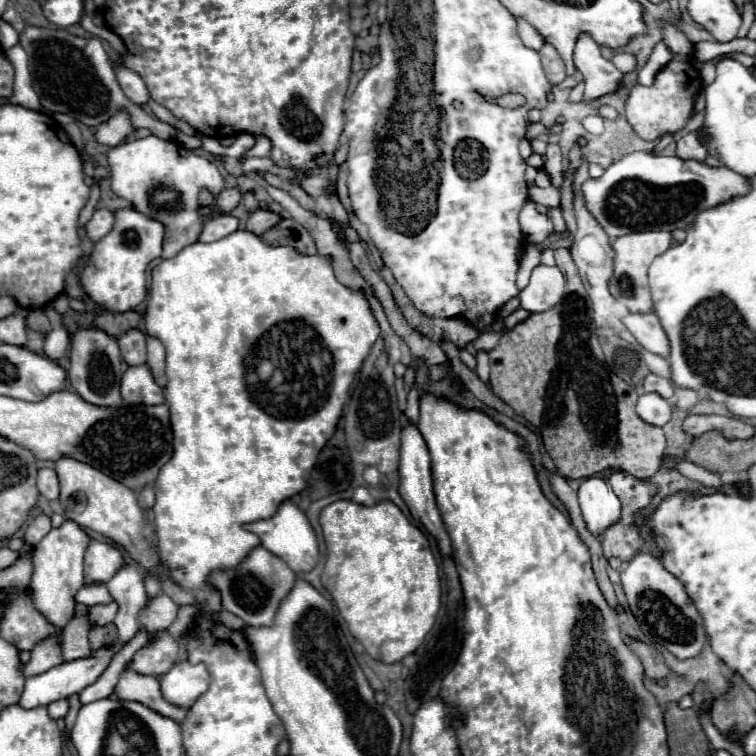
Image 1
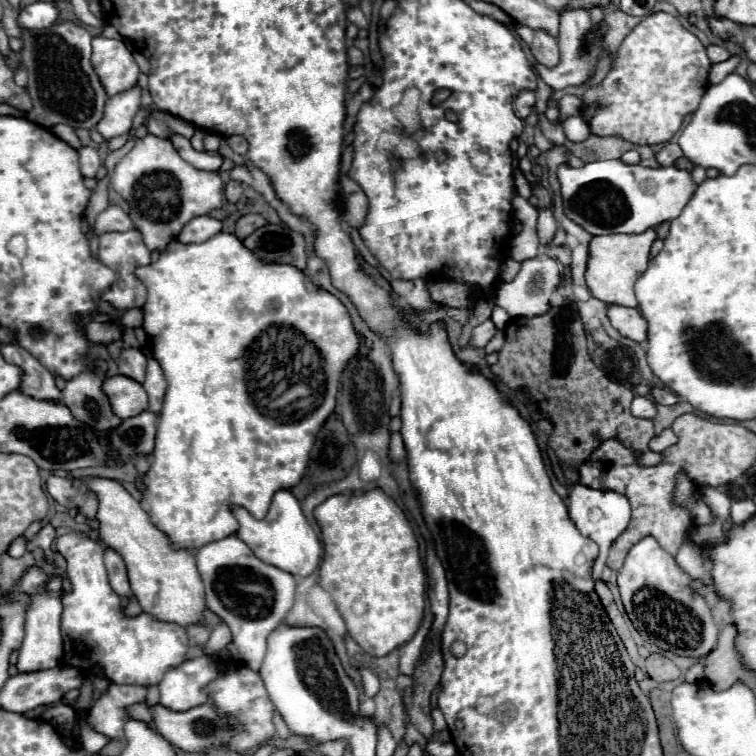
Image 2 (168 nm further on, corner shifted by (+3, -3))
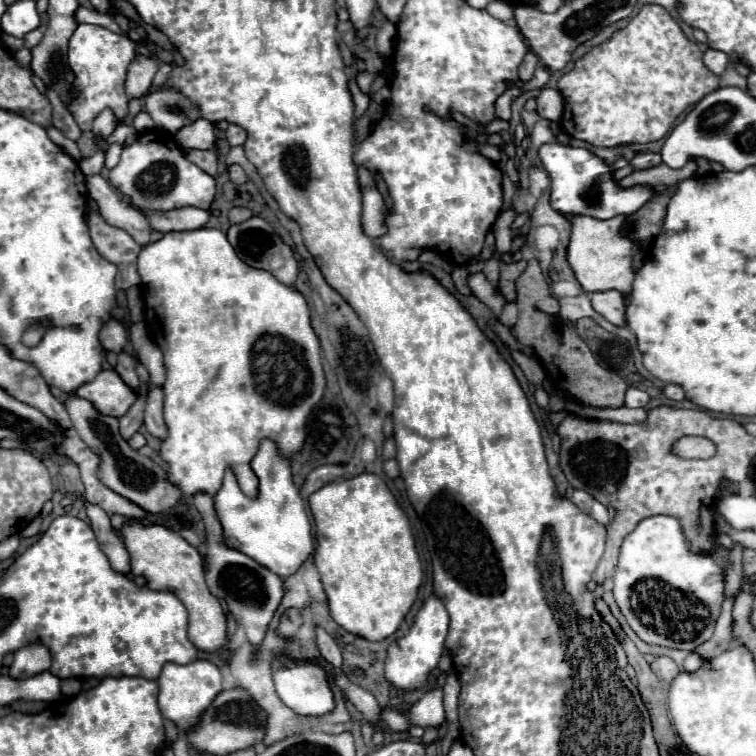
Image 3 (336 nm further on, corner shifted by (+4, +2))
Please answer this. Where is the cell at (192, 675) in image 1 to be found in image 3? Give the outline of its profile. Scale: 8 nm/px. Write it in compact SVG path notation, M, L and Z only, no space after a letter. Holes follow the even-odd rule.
M197 659L189 665L163 665L163 671L157 679L159 683L159 709L161 715L173 721L181 733L189 733L193 725L201 721L201 715L211 705L211 701L221 693L221 671L207 659Z

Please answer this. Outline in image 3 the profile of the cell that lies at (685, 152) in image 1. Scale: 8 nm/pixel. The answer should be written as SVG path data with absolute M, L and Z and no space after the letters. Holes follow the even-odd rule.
M639 153L629 163L631 163L631 167L635 171L641 171L641 169L649 169L649 167L659 165L661 163L661 157L659 157L659 153Z

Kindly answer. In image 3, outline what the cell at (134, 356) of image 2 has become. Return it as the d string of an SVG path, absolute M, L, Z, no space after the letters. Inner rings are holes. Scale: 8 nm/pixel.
M119 353L119 361L117 361L117 367L115 367L115 371L119 373L119 377L135 391L135 393L139 393L139 377L137 377L137 373L135 373L135 357L131 357L131 355L127 355L127 353Z

